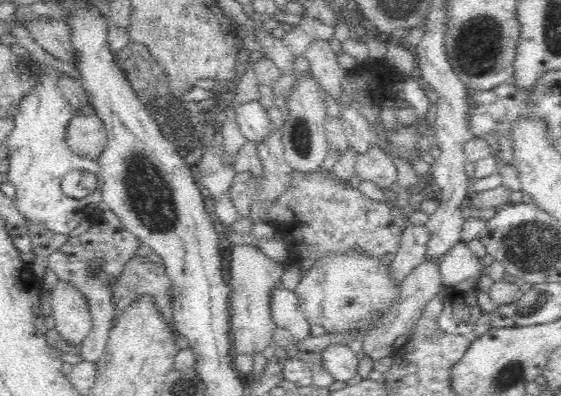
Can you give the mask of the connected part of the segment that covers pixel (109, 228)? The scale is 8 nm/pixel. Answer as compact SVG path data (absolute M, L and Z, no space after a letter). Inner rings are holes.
M106 210L99 214L98 221L87 232L69 237L66 246L51 253L46 261L58 279L76 286L88 301L92 327L80 347L80 355L92 364L96 364L104 354L111 323L114 321L111 285L121 275L127 261L136 256L136 249L140 245L138 238L122 225L115 213Z

